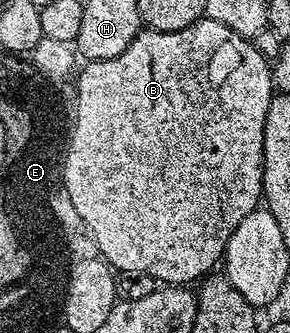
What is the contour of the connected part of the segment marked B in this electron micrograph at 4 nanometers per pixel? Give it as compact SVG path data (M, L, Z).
M206 17L194 23L192 27L186 27L180 31L152 31L150 29L140 30L139 36L131 42L129 49L125 49L125 53L121 53L112 59L105 61L97 61L96 63L88 62L87 68L80 70L77 75L77 90L75 93L75 116L74 127L71 129L70 147L67 153L67 159L64 161L63 169L63 185L66 189L69 200L72 201L73 208L80 214L81 220L88 229L89 235L95 239L96 245L99 246L99 254L111 264L116 272L136 271L137 273L152 275L163 285L191 285L191 282L202 280L208 274L207 271L215 262L224 258L227 242L229 237L237 229L237 225L241 225L241 221L245 221L245 217L249 217L249 213L253 213L263 199L263 130L265 129L265 121L269 113L269 105L273 98L273 67L269 60L257 50L252 40L246 39L243 35L238 35L233 29L229 29L225 25L221 25L217 21Z

